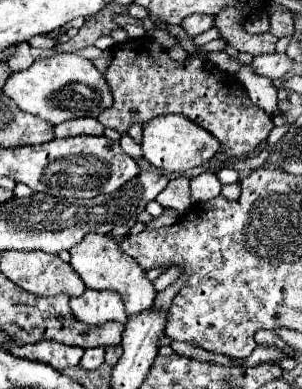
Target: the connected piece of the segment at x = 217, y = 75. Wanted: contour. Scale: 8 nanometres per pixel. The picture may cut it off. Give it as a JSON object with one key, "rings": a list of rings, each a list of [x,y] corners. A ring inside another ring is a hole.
{"rings":[[[148,35],[114,45],[112,63],[104,71],[104,77],[110,85],[114,105],[102,111],[98,121],[120,133],[126,133],[134,121],[146,123],[158,115],[180,113],[202,125],[220,141],[222,151],[218,153],[218,161],[224,163],[254,153],[274,129],[272,115],[250,101],[244,85],[234,75],[218,71],[216,65],[200,53],[188,53],[186,61],[178,63],[170,57],[170,49]]]}

